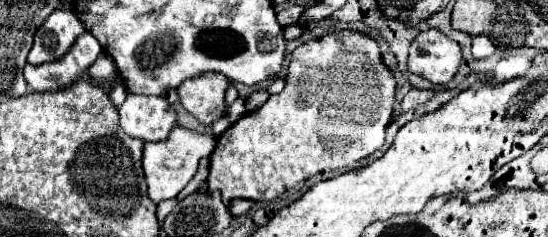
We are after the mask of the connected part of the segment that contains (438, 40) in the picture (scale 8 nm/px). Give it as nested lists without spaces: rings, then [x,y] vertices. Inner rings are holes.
[[[437,28],[419,32],[411,42],[407,66],[411,74],[427,78],[431,84],[447,84],[459,70],[461,48]]]

